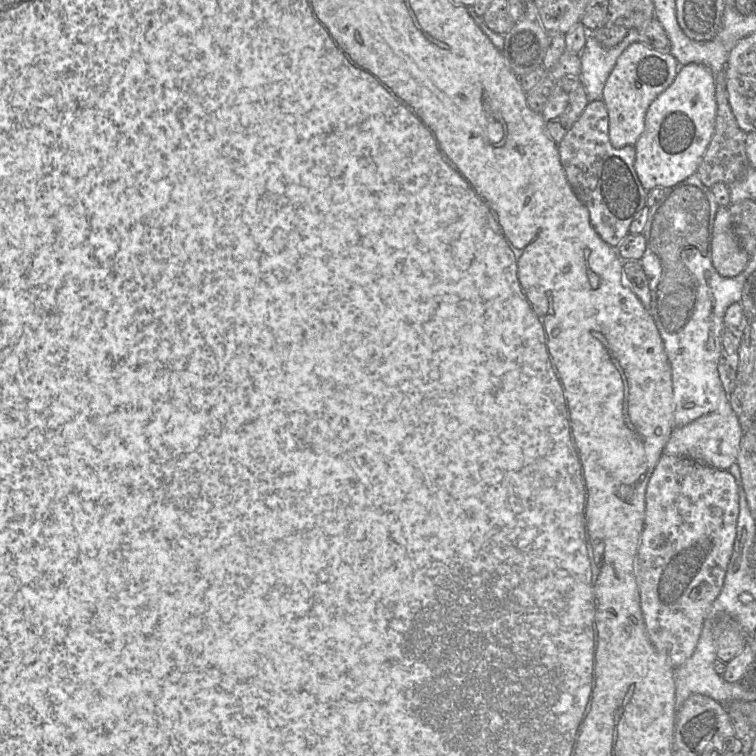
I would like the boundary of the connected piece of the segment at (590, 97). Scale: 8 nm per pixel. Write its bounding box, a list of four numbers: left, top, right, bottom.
[579,28,638,102]

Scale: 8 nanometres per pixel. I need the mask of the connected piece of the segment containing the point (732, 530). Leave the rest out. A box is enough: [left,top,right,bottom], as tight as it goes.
[636,454,739,667]

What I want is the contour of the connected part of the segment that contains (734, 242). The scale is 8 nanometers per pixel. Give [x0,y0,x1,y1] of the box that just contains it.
[711,206,750,278]

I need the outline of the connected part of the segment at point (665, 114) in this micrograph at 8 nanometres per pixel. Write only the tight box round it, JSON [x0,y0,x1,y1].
[634,64,717,191]

